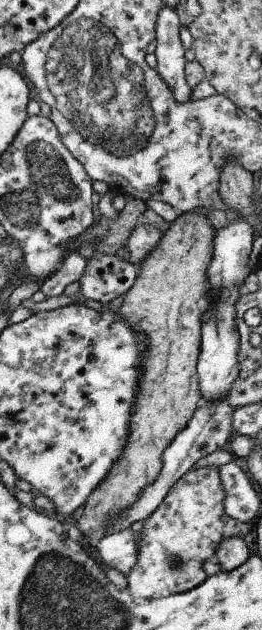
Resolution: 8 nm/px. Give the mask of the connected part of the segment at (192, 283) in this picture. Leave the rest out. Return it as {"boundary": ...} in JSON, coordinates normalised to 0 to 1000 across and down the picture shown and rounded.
{"boundary":[[[748,330],[687,338],[656,351],[656,357],[626,368],[603,390],[542,417],[527,419],[519,448],[481,463],[466,484],[443,495],[511,525],[527,525],[538,535],[553,537],[561,559],[538,579],[546,603],[527,610],[531,619],[500,648],[481,708],[469,710],[450,732],[435,733],[420,743],[420,751],[328,790],[313,816],[290,822],[286,835],[351,868],[405,849],[401,833],[412,833],[424,824],[443,824],[469,811],[489,811],[523,797],[542,778],[553,778],[557,771],[603,757],[618,741],[618,721],[679,686],[710,678],[767,635],[752,610],[748,575],[767,543],[775,489],[767,479],[794,454],[782,430],[805,413],[805,389],[821,368],[771,335],[786,332]]]}

